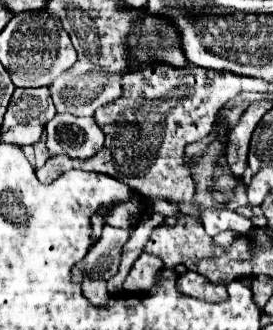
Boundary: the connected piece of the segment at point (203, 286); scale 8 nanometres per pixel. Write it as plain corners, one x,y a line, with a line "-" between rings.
188,271
186,275
176,279
176,287
178,291
198,297
198,299
208,299
208,301
220,301
222,293
220,293
220,285
212,285
204,279
204,275
196,273
196,271

